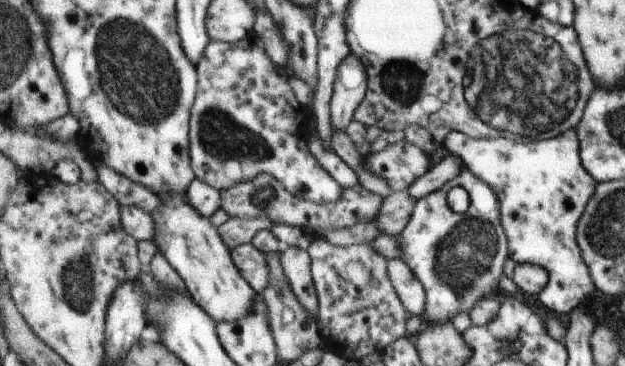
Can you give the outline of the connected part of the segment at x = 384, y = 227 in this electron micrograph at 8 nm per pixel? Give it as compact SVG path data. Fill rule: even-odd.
M408 191L394 192L385 198L382 211L375 220L380 233L400 236L412 219L416 202L416 198Z

